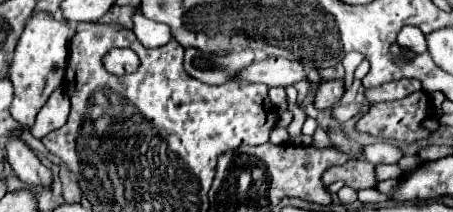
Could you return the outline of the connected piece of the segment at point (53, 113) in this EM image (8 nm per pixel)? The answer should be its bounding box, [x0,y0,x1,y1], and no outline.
[28,86,70,139]

